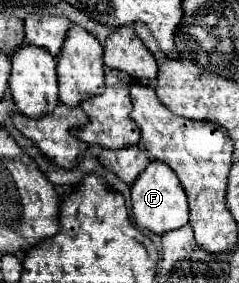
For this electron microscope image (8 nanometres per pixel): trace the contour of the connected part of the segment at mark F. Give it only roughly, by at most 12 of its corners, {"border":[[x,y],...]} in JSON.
{"border":[[152,161],[132,185],[134,221],[156,235],[188,225],[186,193]]}

